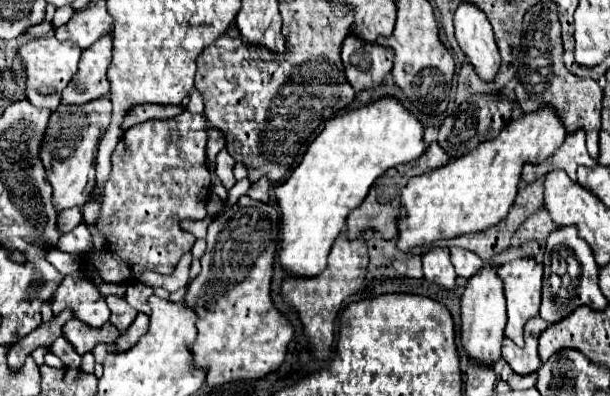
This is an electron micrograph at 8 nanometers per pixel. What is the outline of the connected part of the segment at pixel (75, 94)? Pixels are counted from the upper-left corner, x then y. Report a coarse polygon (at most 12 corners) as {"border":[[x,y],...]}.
{"border":[[111,37],[83,51],[79,71],[65,87],[63,105],[107,97]]}

